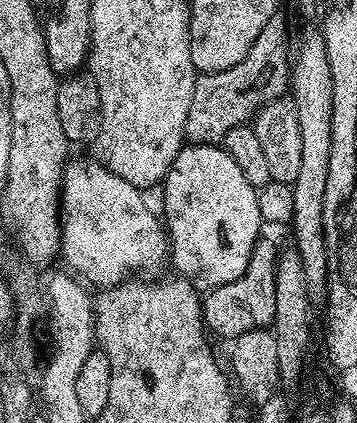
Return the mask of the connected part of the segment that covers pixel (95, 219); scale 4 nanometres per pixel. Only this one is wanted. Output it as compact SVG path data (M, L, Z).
M76 158L65 163L65 175L61 177L60 257L65 257L66 264L70 266L68 269L90 287L116 288L134 276L153 276L149 274L155 273L164 262L166 265L171 250L162 219L153 215L152 208L141 195L144 193L138 187L106 170L96 160L88 162L85 158Z

